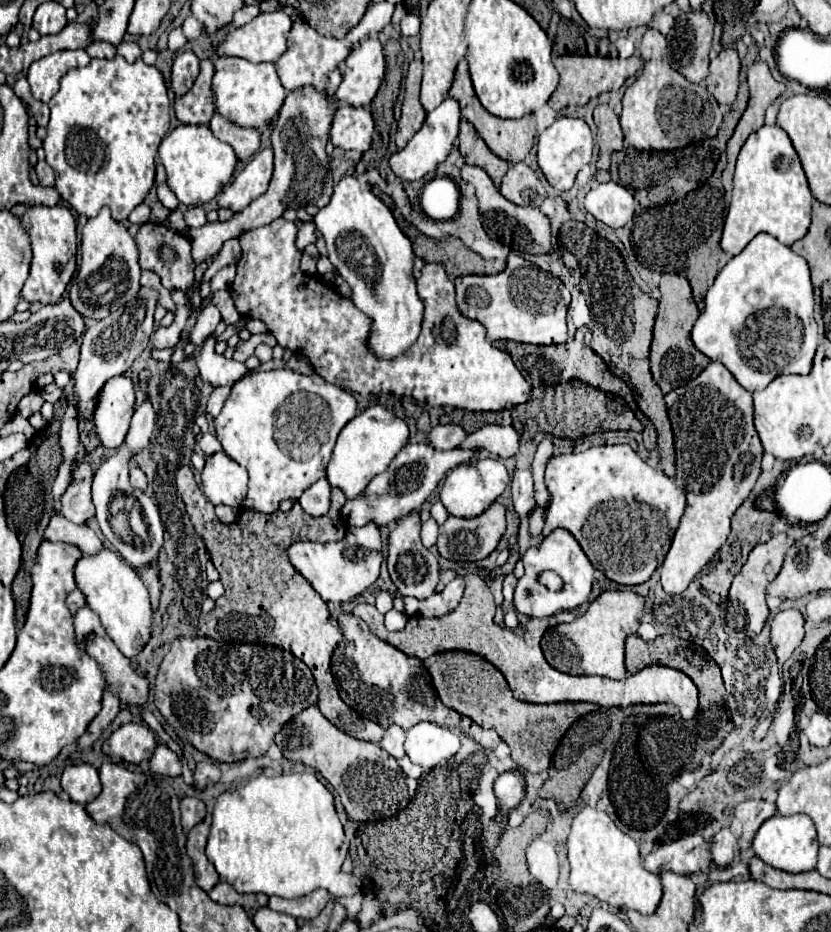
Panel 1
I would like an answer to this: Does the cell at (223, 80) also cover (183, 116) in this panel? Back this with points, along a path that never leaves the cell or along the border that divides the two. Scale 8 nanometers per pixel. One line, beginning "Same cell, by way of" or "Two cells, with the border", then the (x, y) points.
Two cells, with the border (213, 61), (215, 73), (212, 77), (211, 90), (213, 95), (213, 106), (215, 114)

